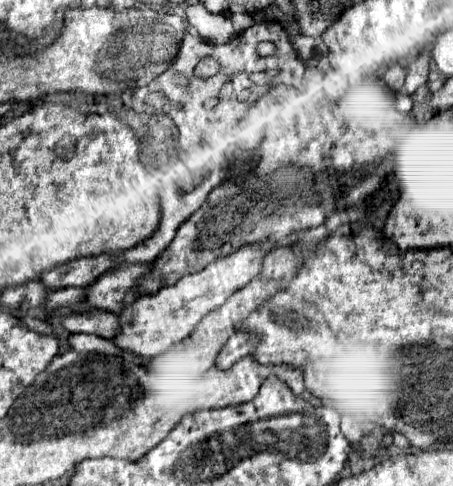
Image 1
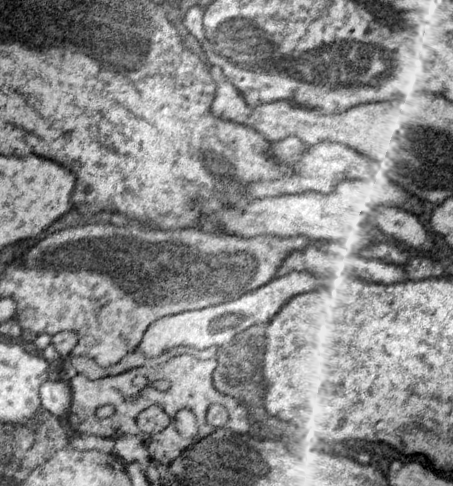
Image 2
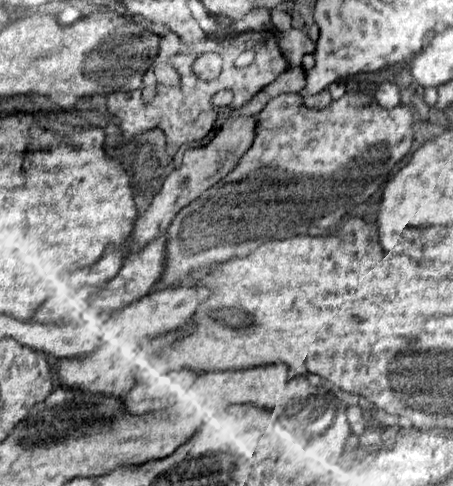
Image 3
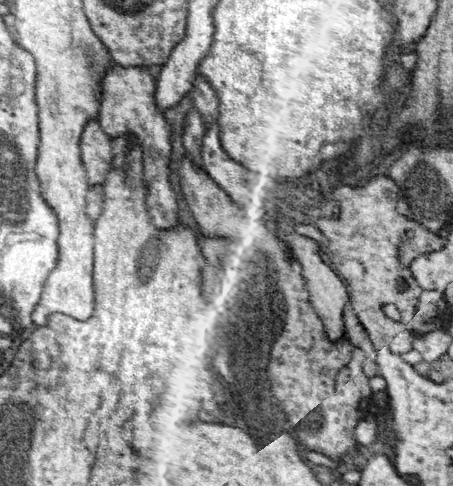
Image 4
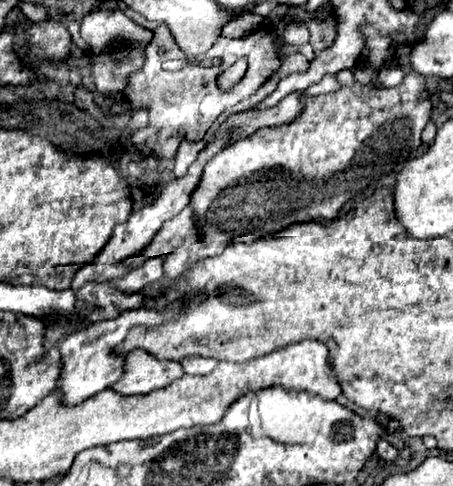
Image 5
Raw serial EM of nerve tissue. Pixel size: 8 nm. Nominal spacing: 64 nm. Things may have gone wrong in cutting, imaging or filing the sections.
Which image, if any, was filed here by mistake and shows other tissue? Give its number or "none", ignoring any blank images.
none

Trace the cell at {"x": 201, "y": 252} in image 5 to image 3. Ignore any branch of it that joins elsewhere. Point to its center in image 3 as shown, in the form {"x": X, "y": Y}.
{"x": 140, "y": 274}

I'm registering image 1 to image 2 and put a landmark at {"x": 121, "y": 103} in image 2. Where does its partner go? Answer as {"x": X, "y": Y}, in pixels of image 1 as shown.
{"x": 391, "y": 328}

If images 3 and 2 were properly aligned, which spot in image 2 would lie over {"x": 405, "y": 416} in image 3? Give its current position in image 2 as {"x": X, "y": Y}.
{"x": 145, "y": 0}

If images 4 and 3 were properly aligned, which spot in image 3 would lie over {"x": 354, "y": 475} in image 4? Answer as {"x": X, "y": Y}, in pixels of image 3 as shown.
{"x": 434, "y": 91}

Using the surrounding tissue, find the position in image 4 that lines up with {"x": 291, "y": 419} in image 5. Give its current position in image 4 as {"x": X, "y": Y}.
{"x": 25, "y": 277}

